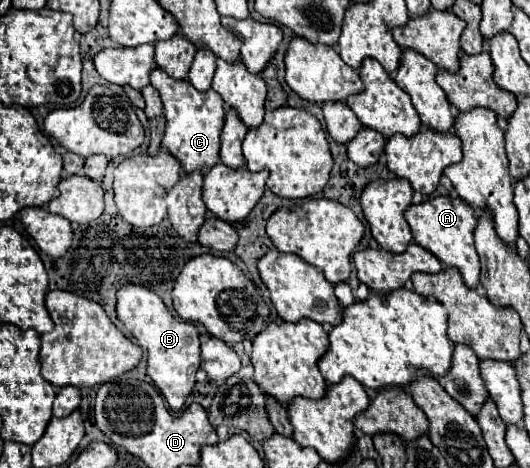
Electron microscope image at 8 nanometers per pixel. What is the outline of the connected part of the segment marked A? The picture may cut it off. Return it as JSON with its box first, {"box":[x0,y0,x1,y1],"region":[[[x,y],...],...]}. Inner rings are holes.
{"box":[404,196,480,288],"region":[[[438,196],[438,198],[426,200],[422,204],[412,204],[404,212],[404,218],[412,230],[416,244],[420,244],[424,250],[432,252],[446,266],[456,268],[462,274],[462,280],[468,288],[478,288],[480,258],[474,248],[474,228],[476,228],[478,220],[470,206],[466,206],[460,198]]]}

